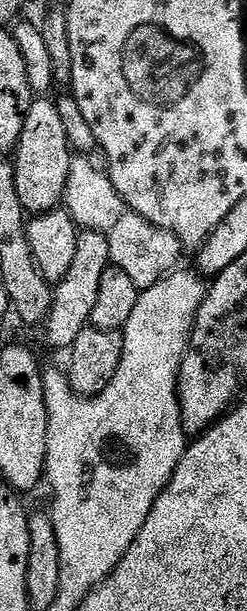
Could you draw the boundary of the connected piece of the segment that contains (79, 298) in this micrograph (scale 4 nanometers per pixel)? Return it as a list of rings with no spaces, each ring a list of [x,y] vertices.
[[[83,229],[76,240],[76,257],[72,260],[72,268],[68,268],[64,280],[53,287],[54,299],[50,308],[50,317],[44,323],[48,345],[65,351],[76,340],[76,336],[80,336],[80,332],[84,332],[84,328],[90,325],[92,308],[96,305],[96,295],[100,293],[100,276],[104,276],[106,267],[111,265],[111,262],[107,235],[100,231]]]

